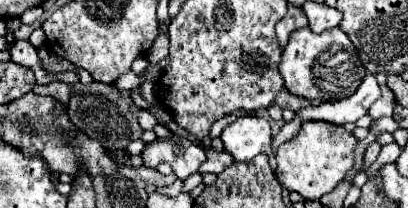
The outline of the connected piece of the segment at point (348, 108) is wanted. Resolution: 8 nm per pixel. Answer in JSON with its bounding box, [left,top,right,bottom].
[272,74,380,150]

